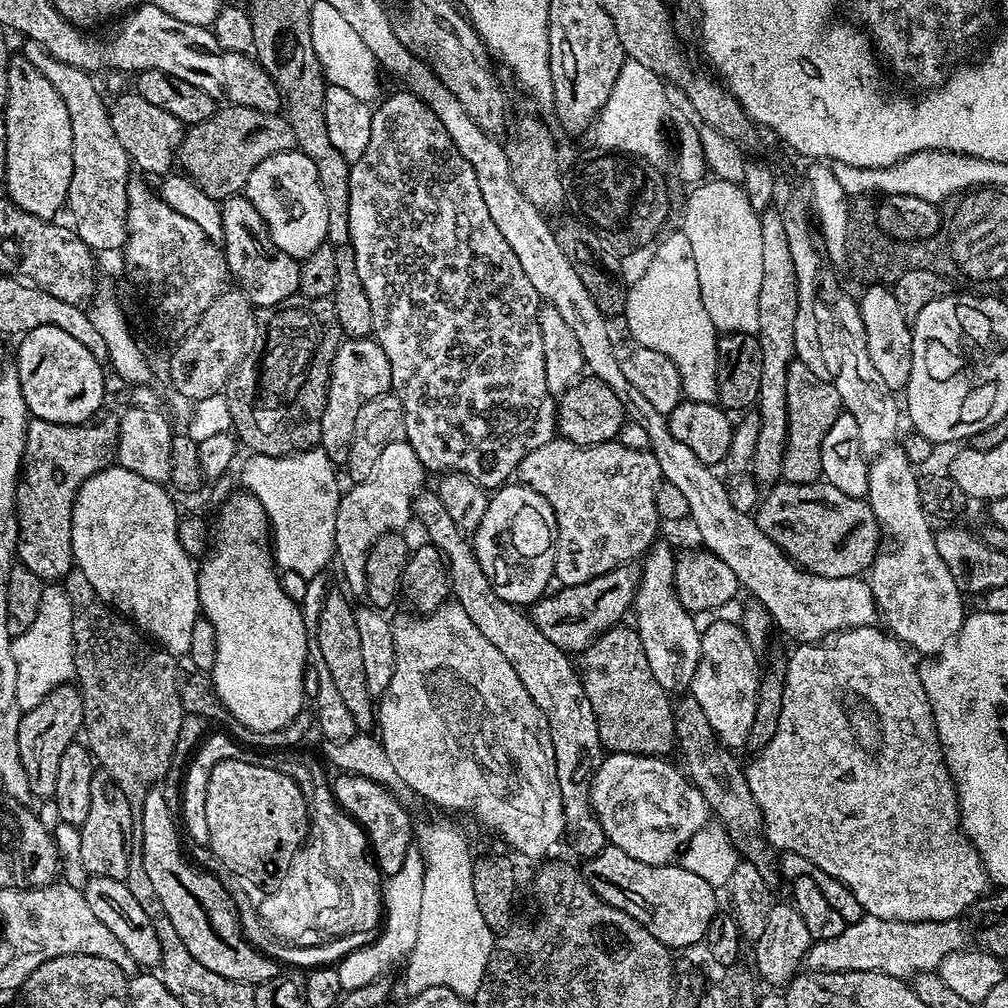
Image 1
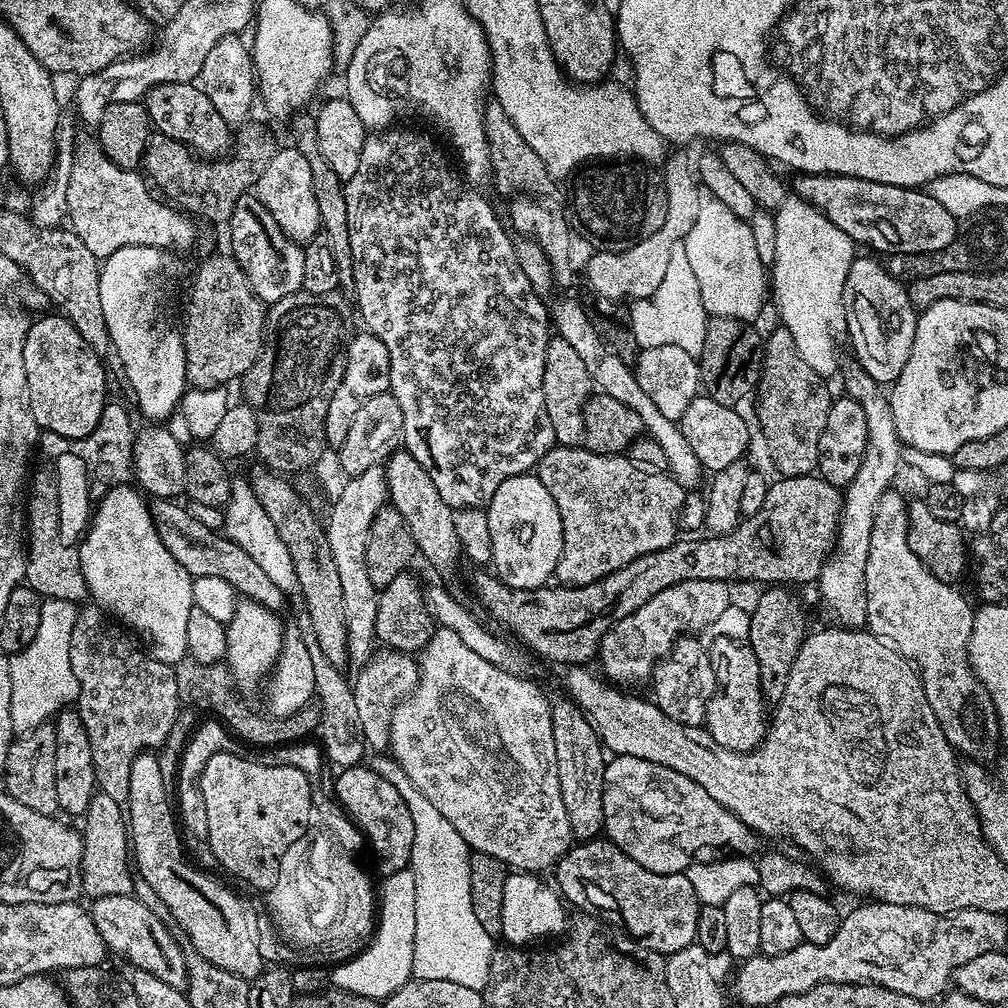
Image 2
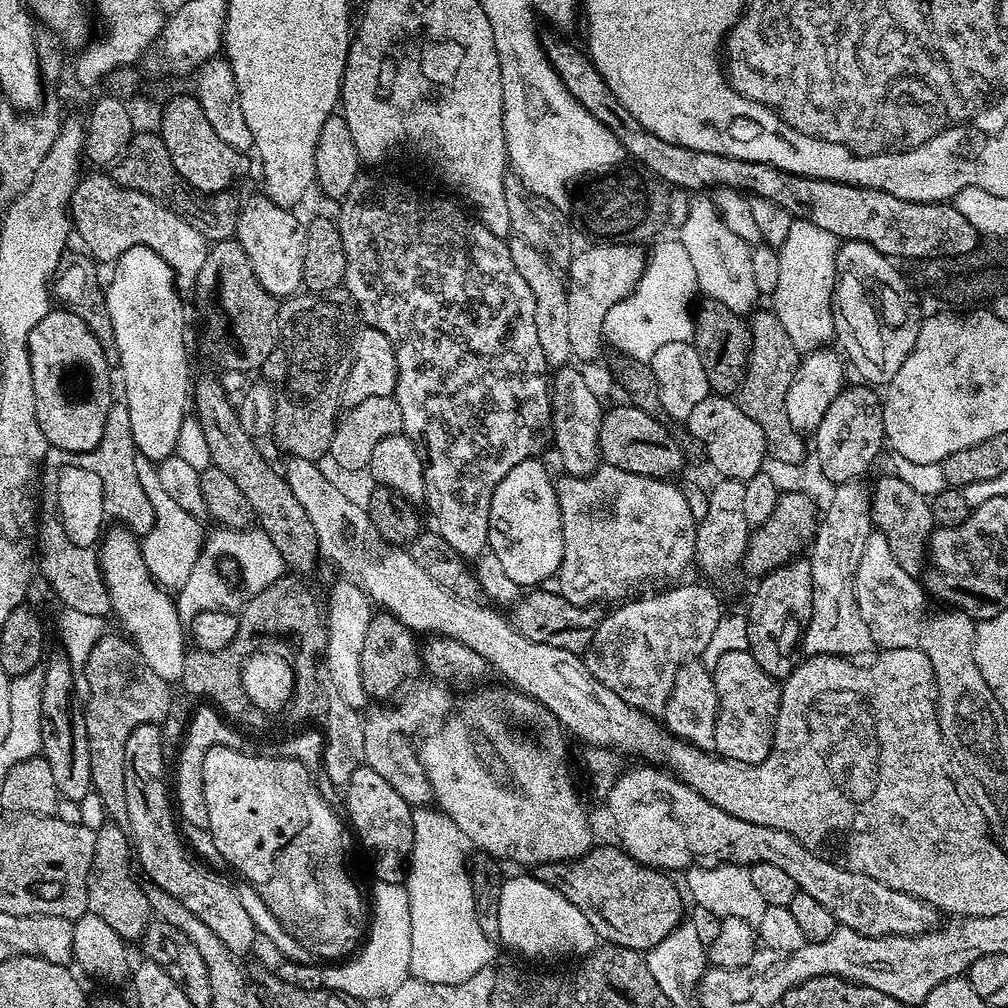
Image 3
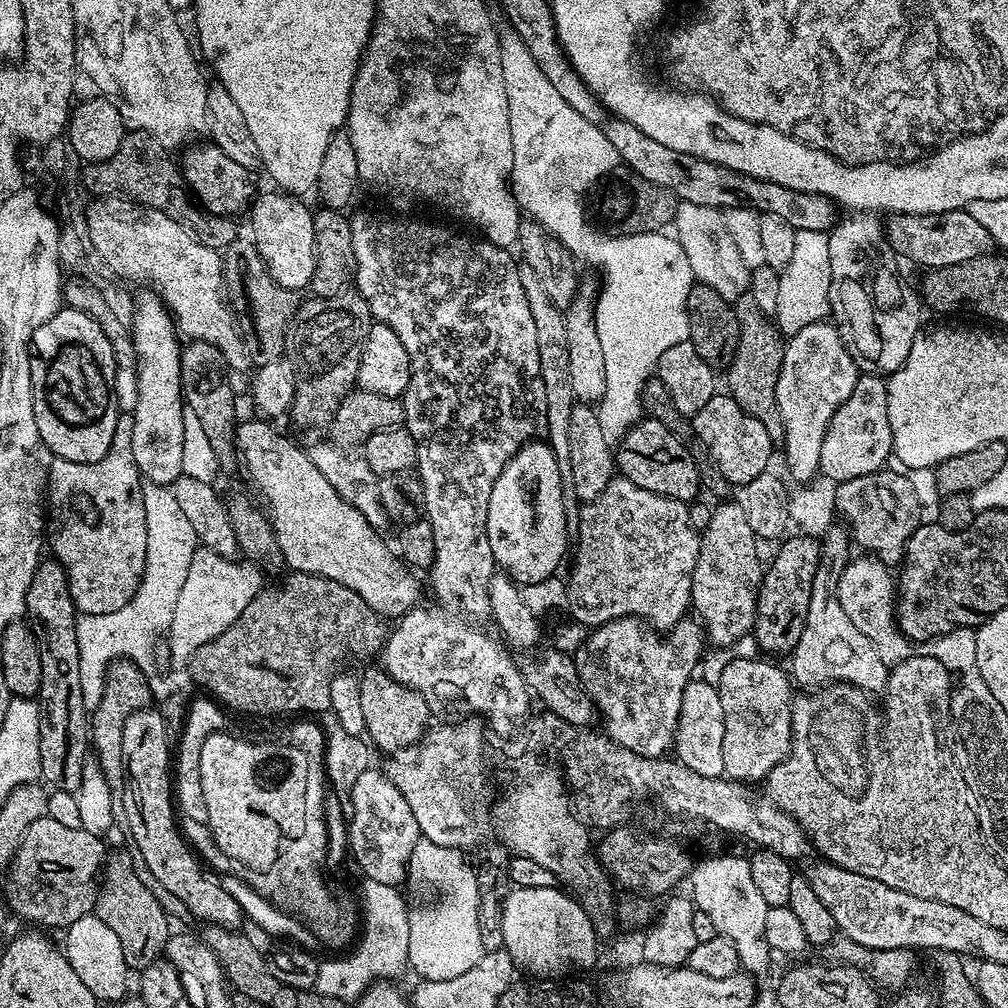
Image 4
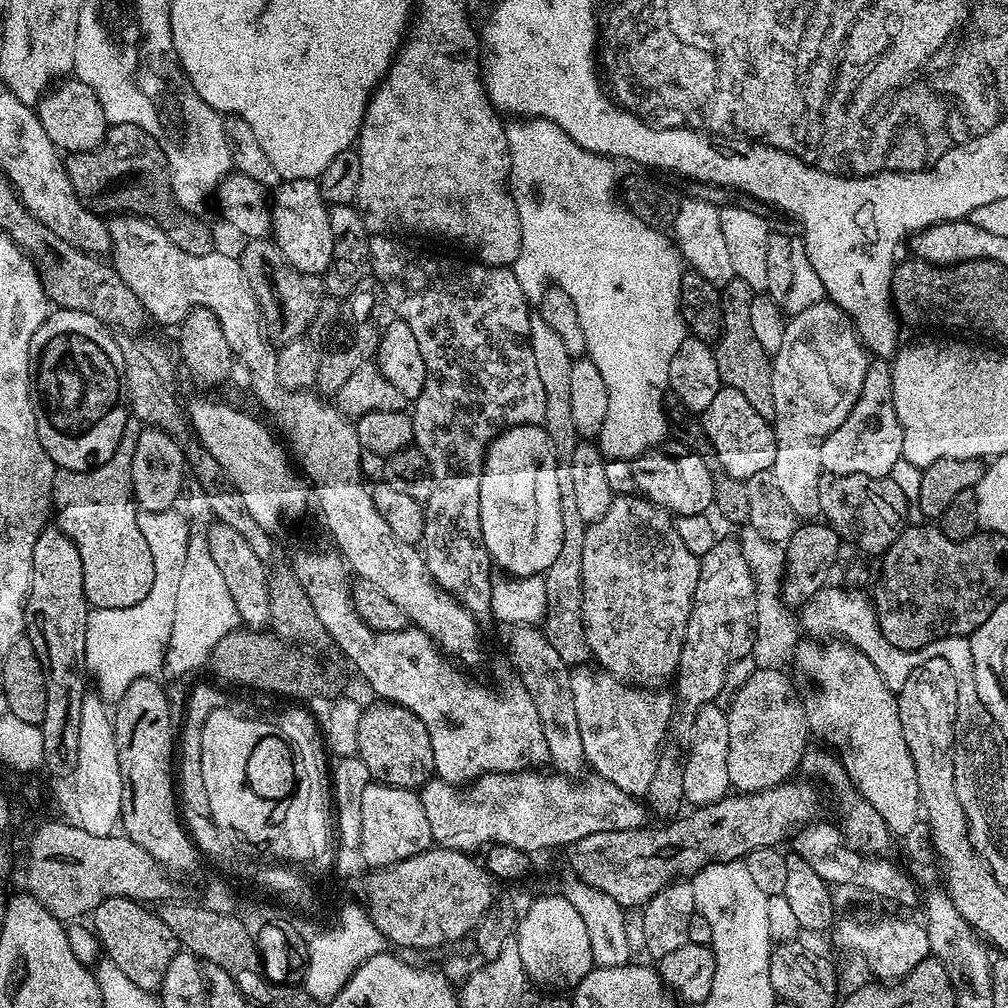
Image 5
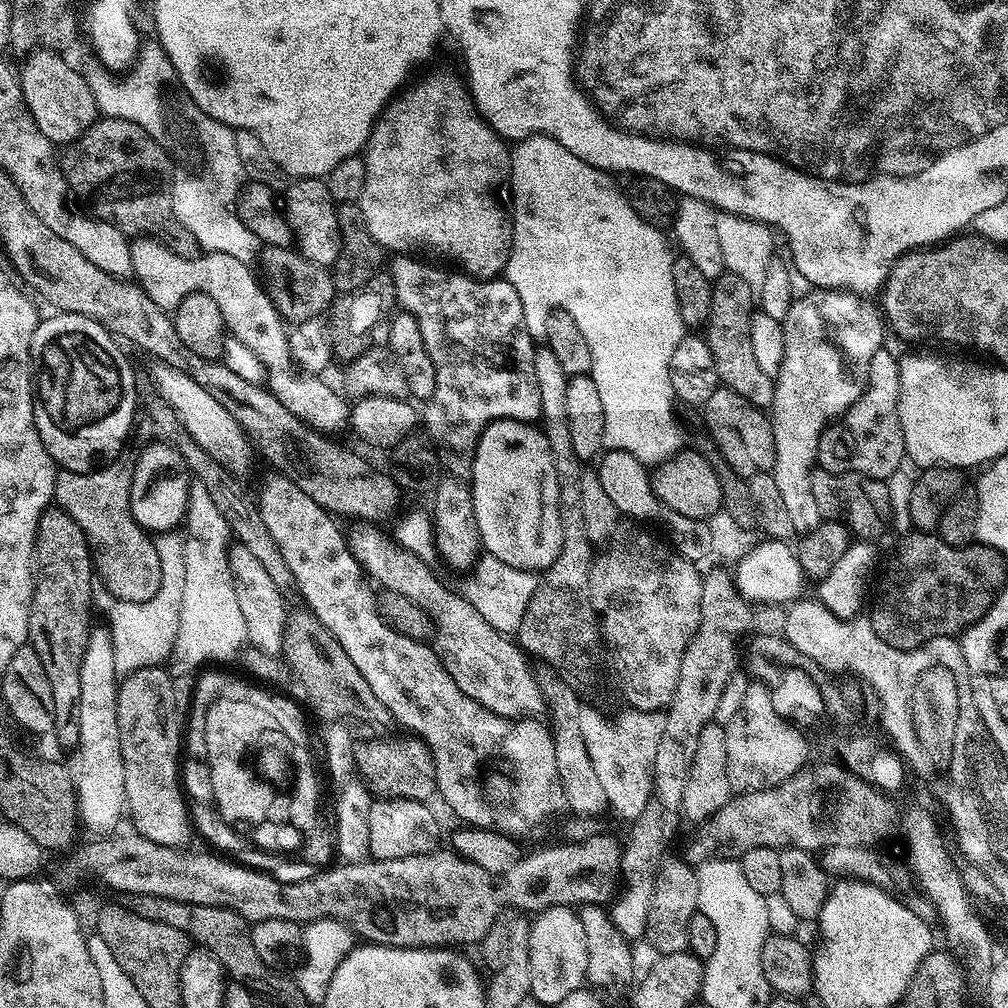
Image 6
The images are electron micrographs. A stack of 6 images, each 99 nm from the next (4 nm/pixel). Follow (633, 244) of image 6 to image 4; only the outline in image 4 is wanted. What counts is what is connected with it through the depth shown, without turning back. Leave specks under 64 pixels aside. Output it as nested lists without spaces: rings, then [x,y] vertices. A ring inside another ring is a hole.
[[[513,30],[506,32],[500,36],[500,53],[510,114],[510,138],[514,142],[510,187],[525,217],[540,217],[547,225],[547,232],[559,233],[576,252],[590,255],[599,261],[602,287],[594,303],[597,332],[605,358],[606,390],[605,396],[598,403],[596,417],[602,426],[602,438],[616,446],[633,424],[641,419],[644,384],[659,369],[662,354],[666,354],[670,346],[678,346],[678,342],[688,339],[688,295],[694,283],[690,261],[686,258],[686,250],[682,250],[672,234],[643,232],[637,234],[635,239],[607,240],[593,235],[592,231],[582,226],[578,190],[607,177],[621,163],[620,155],[614,146],[610,146],[610,138],[602,134],[598,125],[586,122],[586,118],[582,118],[582,114],[578,114],[578,110],[574,110],[570,102],[566,102],[566,98],[554,90],[554,86],[550,86],[550,78],[542,74],[538,62],[534,62],[534,54],[530,54],[519,33]]]

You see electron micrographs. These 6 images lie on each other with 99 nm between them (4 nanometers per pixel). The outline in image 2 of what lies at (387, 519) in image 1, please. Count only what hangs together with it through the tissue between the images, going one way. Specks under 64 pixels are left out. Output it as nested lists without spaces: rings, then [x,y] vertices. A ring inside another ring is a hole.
[[[377,466],[351,477],[346,490],[331,501],[332,509],[328,512],[328,520],[326,516],[330,554],[334,554],[334,566],[338,569],[338,579],[342,582],[342,602],[346,612],[346,634],[348,635],[348,659],[356,666],[368,661],[377,643],[378,589],[374,586],[374,582],[370,582],[370,574],[366,574],[364,559],[370,526],[378,510],[388,503],[388,483],[384,477],[384,469]]]

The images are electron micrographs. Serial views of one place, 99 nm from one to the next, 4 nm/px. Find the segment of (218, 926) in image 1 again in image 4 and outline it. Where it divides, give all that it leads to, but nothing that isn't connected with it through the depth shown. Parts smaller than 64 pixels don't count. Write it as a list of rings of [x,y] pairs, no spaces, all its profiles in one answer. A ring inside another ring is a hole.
[[[149,706],[143,708],[142,710],[138,710],[134,714],[130,714],[130,718],[126,720],[126,726],[122,730],[122,758],[124,759],[124,774],[126,777],[122,799],[124,799],[124,820],[126,823],[128,823],[128,832],[130,835],[132,835],[133,842],[136,843],[137,849],[135,848],[135,851],[138,853],[138,856],[138,851],[140,851],[140,856],[142,859],[144,859],[144,864],[146,867],[148,867],[149,874],[152,875],[151,879],[155,881],[155,883],[166,886],[166,890],[170,890],[170,894],[174,894],[174,898],[179,898],[179,900],[188,907],[188,911],[193,917],[196,915],[198,919],[204,920],[203,923],[205,925],[217,924],[223,928],[239,929],[241,927],[240,920],[242,921],[242,913],[239,908],[239,903],[236,902],[234,898],[230,896],[230,894],[226,894],[225,887],[222,886],[222,882],[220,881],[220,876],[217,875],[216,872],[205,867],[200,856],[193,851],[187,840],[185,840],[181,835],[181,829],[178,827],[178,816],[174,811],[174,780],[170,775],[170,754],[168,758],[168,751],[170,751],[170,745],[168,743],[168,739],[166,738],[164,715],[160,711],[158,711],[155,707]]]

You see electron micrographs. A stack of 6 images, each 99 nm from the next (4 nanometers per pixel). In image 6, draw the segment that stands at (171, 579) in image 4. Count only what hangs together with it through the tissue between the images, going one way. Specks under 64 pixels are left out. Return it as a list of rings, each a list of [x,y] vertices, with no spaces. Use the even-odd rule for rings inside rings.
[[[175,531],[155,537],[156,549],[162,562],[162,586],[158,594],[146,602],[115,601],[108,612],[106,627],[112,631],[116,651],[116,666],[121,673],[133,672],[135,668],[155,668],[163,665],[174,650],[178,638],[178,618],[182,610],[182,578],[184,577],[184,541]]]

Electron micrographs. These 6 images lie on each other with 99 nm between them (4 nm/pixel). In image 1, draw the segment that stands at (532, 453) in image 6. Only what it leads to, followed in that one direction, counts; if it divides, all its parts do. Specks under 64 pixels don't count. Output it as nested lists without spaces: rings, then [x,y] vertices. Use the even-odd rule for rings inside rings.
[[[508,482],[489,495],[486,514],[482,514],[482,522],[478,522],[470,539],[474,554],[478,558],[478,566],[482,566],[482,574],[486,574],[498,598],[517,606],[531,606],[549,591],[548,583],[553,583],[556,561],[555,526],[556,519],[554,510],[550,510],[550,502],[546,502],[546,498],[542,498],[542,494],[538,494],[538,490],[530,486]]]

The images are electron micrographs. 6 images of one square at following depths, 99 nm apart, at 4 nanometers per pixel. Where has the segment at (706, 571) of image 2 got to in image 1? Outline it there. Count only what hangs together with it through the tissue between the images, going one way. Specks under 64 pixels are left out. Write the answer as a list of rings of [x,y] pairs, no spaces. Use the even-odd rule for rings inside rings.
[[[777,482],[767,489],[754,519],[788,559],[822,578],[850,578],[867,573],[878,555],[878,525],[867,499],[850,498],[823,482]],[[635,563],[619,564],[598,578],[590,578],[585,584],[569,584],[561,592],[545,594],[531,605],[530,615],[534,626],[554,642],[563,652],[579,654],[592,645],[593,640],[606,630],[617,627],[624,615],[629,615],[636,599],[636,588],[640,585],[640,574]]]

